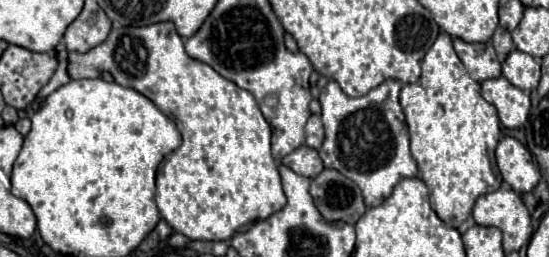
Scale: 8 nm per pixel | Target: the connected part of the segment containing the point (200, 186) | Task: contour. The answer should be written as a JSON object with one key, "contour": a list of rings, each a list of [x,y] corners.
{"contour":[[[163,21],[163,23],[155,23],[155,25],[145,25],[145,27],[121,27],[121,25],[115,25],[115,27],[111,29],[109,37],[107,37],[103,43],[99,43],[97,47],[93,47],[93,49],[87,51],[87,53],[69,53],[69,55],[67,55],[67,61],[69,61],[67,73],[69,73],[71,79],[85,79],[85,77],[95,79],[95,77],[101,77],[103,71],[107,71],[107,73],[113,75],[115,83],[119,83],[119,85],[123,85],[123,87],[131,87],[131,89],[135,89],[137,93],[145,95],[149,101],[153,101],[153,103],[177,125],[177,129],[181,131],[181,135],[183,135],[181,147],[177,147],[175,151],[171,151],[169,155],[165,155],[165,159],[159,163],[159,169],[157,169],[157,197],[155,197],[161,217],[163,217],[177,233],[181,233],[181,235],[193,239],[193,241],[195,241],[195,239],[203,239],[203,241],[229,241],[239,229],[243,229],[243,227],[247,227],[247,225],[251,225],[251,223],[255,223],[255,221],[267,219],[271,213],[277,213],[277,211],[287,203],[285,193],[283,193],[283,189],[281,189],[281,177],[279,177],[277,165],[275,165],[275,161],[273,161],[273,157],[271,157],[271,143],[269,143],[269,141],[271,141],[271,127],[269,127],[269,123],[265,121],[265,117],[261,115],[255,97],[253,97],[249,91],[237,87],[233,81],[221,77],[221,75],[219,75],[213,67],[209,67],[207,63],[201,63],[201,61],[189,57],[189,55],[185,53],[185,49],[183,49],[183,39],[179,37],[179,33],[175,31],[175,25],[173,25],[171,21]]]}

